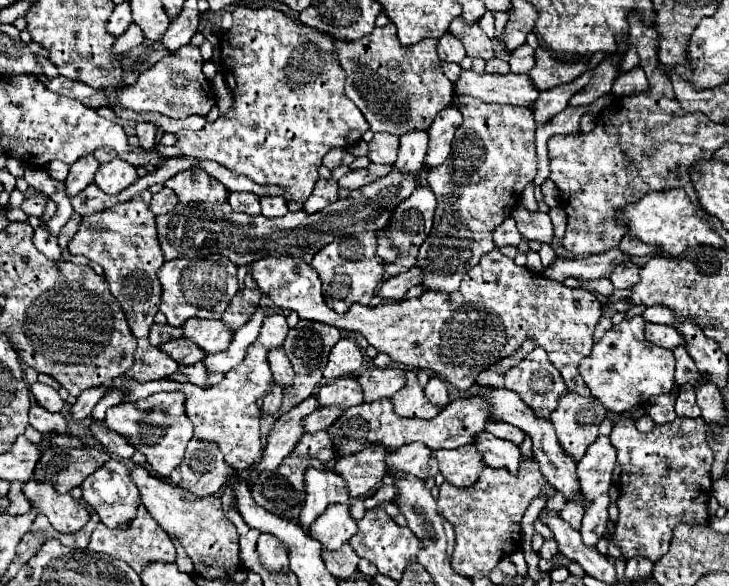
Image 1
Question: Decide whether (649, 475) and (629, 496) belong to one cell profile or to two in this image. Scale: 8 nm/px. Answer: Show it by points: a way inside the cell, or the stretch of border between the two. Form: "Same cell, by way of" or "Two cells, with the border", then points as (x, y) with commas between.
Same cell, by way of (635, 483)

